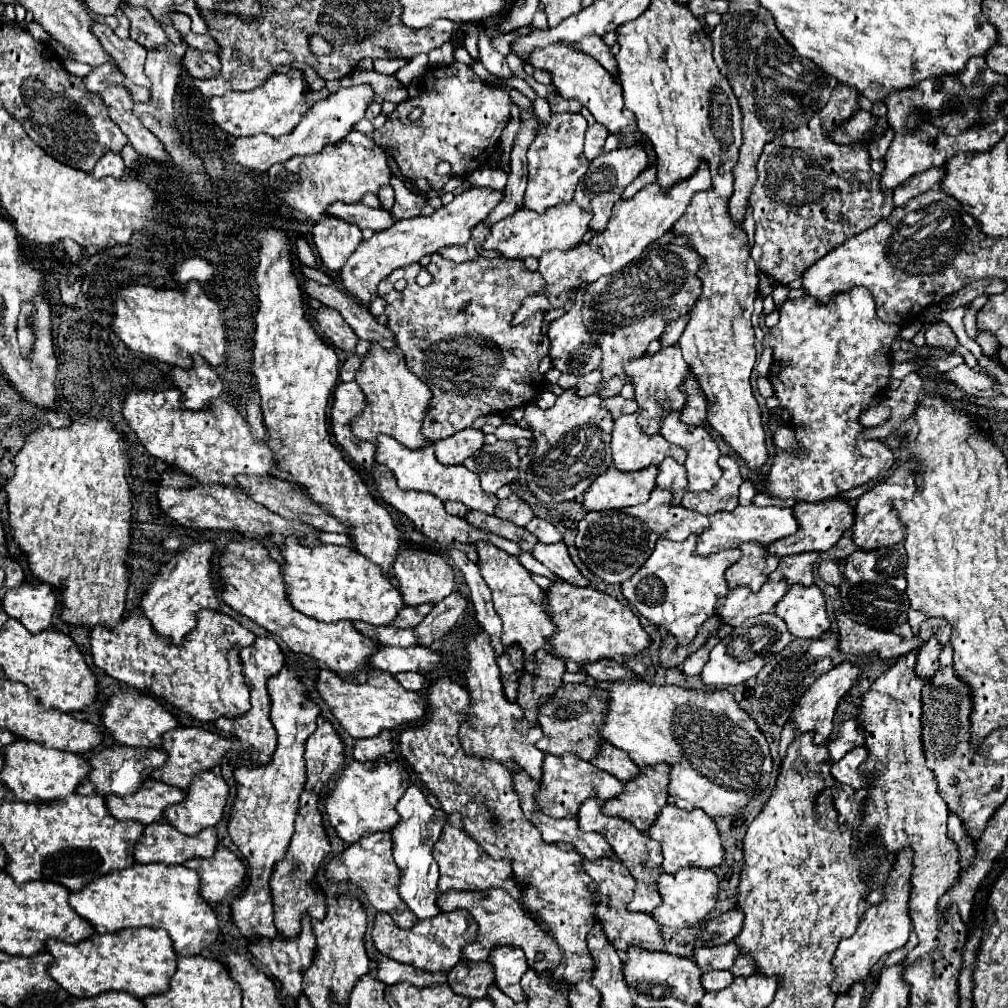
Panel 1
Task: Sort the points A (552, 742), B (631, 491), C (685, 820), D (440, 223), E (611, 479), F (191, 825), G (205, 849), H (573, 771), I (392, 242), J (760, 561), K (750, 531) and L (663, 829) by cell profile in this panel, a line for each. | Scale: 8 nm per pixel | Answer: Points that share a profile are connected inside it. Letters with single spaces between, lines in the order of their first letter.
A
B E
C L
D I
F
G
H
J
K

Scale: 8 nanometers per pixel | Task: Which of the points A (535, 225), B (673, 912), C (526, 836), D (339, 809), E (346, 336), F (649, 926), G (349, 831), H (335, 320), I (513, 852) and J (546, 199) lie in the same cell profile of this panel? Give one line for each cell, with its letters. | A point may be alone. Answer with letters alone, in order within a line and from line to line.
A
B
C I
D G
E H
F
J

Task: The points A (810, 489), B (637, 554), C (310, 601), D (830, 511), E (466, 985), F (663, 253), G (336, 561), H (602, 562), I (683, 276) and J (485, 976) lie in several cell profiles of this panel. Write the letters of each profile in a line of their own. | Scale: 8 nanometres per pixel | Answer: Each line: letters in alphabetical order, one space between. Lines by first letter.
A
B H
C G
D
E J
F I

